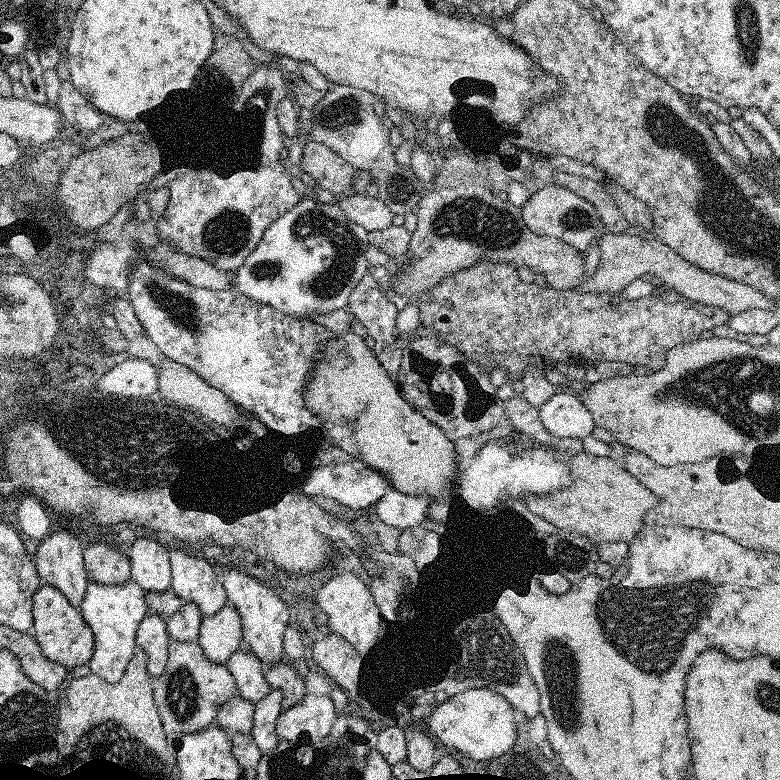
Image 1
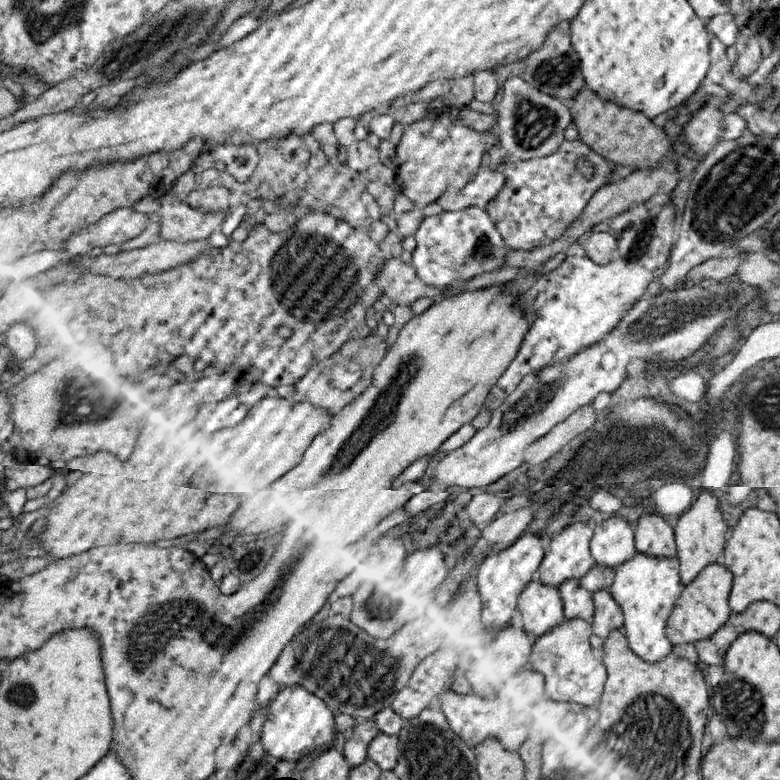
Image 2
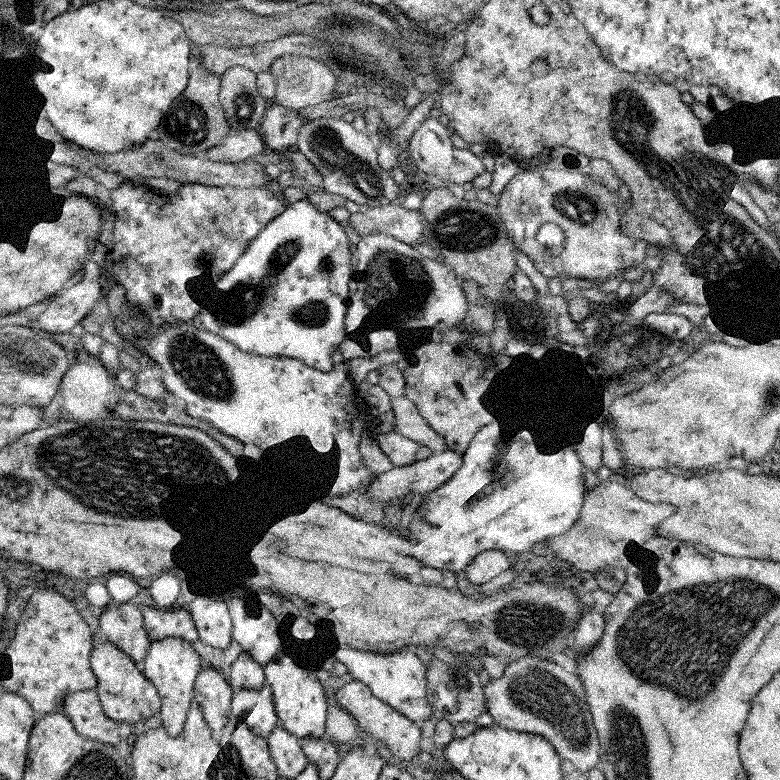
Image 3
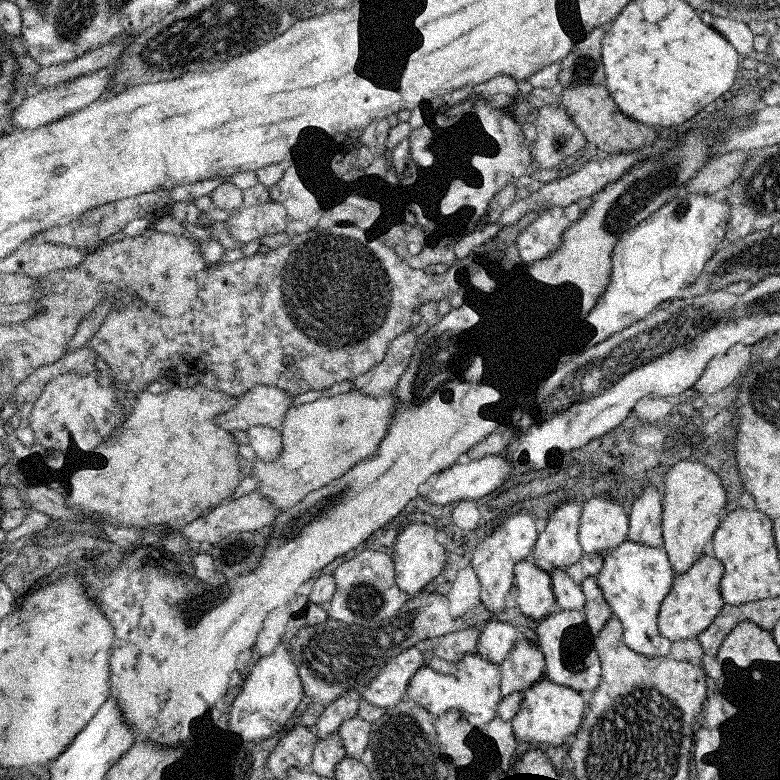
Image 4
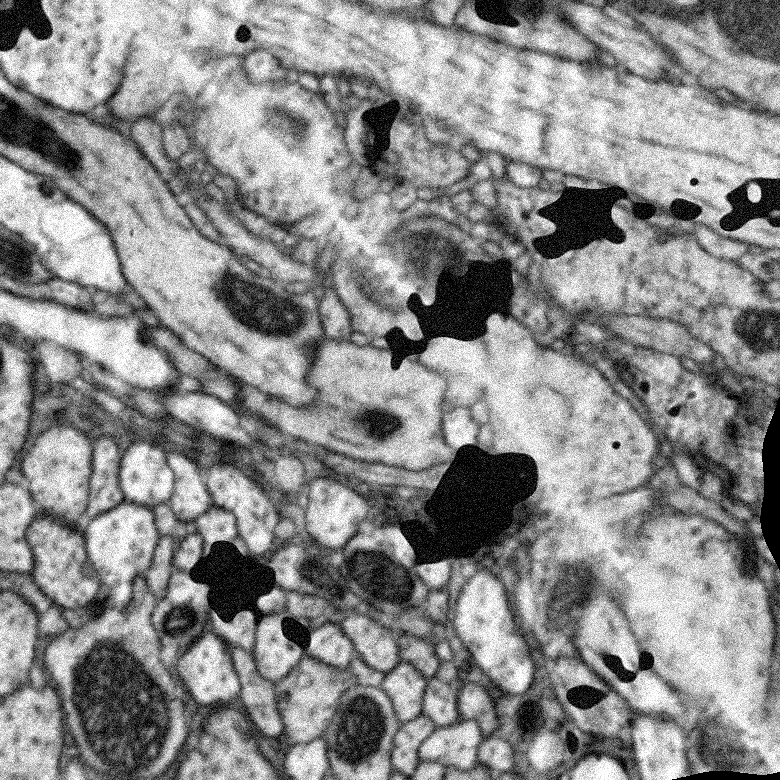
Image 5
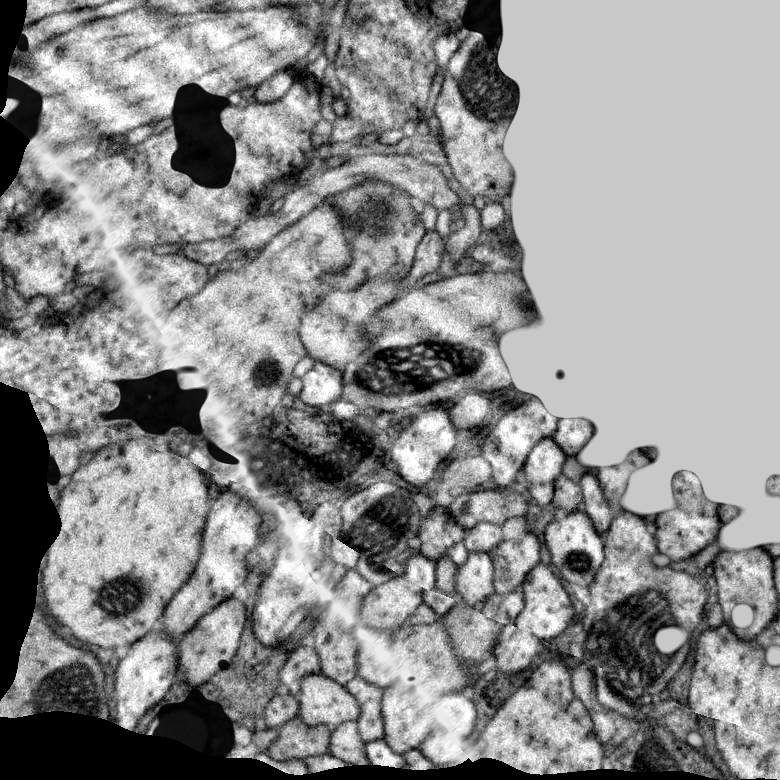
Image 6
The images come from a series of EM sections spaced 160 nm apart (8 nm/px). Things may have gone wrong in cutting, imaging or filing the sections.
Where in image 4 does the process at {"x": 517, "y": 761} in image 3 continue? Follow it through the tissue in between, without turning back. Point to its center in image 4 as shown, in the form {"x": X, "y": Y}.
{"x": 271, "y": 692}

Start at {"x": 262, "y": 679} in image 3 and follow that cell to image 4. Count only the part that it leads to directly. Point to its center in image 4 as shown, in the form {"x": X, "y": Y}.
{"x": 568, "y": 596}

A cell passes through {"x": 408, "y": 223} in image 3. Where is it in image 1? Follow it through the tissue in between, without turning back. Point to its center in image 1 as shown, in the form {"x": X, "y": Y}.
{"x": 373, "y": 214}

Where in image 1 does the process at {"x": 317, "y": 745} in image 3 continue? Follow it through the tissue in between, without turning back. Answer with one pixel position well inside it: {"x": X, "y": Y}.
{"x": 282, "y": 677}

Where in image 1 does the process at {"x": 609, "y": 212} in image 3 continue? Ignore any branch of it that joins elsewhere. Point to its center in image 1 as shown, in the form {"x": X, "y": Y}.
{"x": 554, "y": 212}

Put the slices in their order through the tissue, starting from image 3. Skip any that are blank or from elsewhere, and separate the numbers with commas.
3, 1, 2, 4, 5, 6

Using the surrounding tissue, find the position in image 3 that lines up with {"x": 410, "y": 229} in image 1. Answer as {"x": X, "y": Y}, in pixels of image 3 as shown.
{"x": 396, "y": 240}

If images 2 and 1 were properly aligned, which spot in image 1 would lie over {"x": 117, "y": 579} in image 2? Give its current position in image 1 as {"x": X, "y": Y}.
{"x": 704, "y": 572}

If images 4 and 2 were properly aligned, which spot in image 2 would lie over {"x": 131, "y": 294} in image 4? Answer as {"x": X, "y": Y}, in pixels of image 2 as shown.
{"x": 108, "y": 285}

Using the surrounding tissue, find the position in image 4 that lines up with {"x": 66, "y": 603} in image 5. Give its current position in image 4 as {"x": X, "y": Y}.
{"x": 687, "y": 619}

